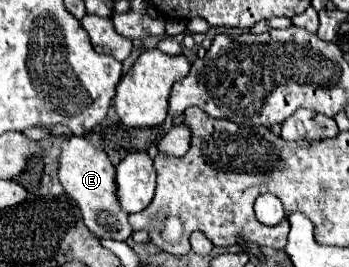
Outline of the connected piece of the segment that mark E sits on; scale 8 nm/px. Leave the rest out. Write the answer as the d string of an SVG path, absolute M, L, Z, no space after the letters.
M71 136L63 142L61 158L59 158L59 180L65 188L65 192L79 204L85 226L99 238L111 238L125 242L133 228L129 224L129 214L119 206L117 198L117 182L115 182L115 166L103 154L103 150L91 146L81 136Z

